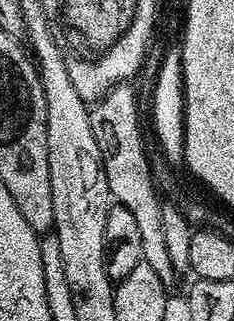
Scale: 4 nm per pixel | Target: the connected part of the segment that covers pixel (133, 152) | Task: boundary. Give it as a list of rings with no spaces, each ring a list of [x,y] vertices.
[[[131,82],[119,83],[104,94],[104,98],[89,110],[90,129],[94,129],[94,141],[98,141],[100,146],[106,181],[113,200],[119,206],[130,209],[130,213],[134,213],[134,221],[138,221],[138,230],[142,236],[143,262],[148,263],[150,269],[154,269],[160,280],[168,285],[178,274],[166,251],[162,227],[162,199],[152,179],[147,153],[143,151],[142,123],[139,113],[136,112],[136,91],[132,86]]]

